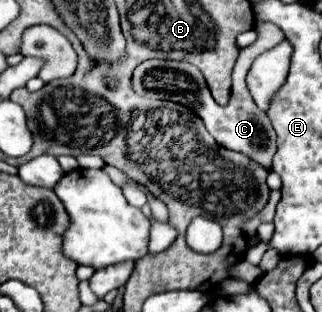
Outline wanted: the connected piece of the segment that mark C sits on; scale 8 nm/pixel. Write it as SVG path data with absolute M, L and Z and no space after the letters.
M257 22L255 24L255 30L259 32L259 38L257 42L253 42L251 46L243 48L239 52L239 60L235 64L235 70L233 70L233 90L231 90L231 100L227 106L219 106L207 84L205 84L205 78L201 74L199 68L195 68L193 64L185 62L185 60L145 60L143 64L139 64L135 68L135 74L133 74L133 88L137 94L145 96L145 98L155 98L155 100L171 100L171 102L179 102L183 106L189 106L193 108L205 122L209 134L225 148L229 150L235 150L235 152L241 152L241 154L247 154L251 160L259 162L261 166L265 166L267 170L271 170L271 160L273 160L273 154L277 150L275 146L275 130L271 126L271 120L265 112L261 112L257 108L257 104L253 102L249 90L247 90L247 84L245 84L245 76L255 60L255 56L271 50L275 44L279 44L281 40L285 40L285 34L279 26L271 24L271 22Z

